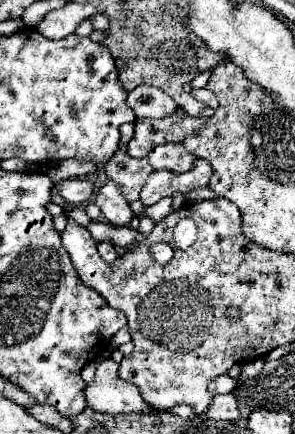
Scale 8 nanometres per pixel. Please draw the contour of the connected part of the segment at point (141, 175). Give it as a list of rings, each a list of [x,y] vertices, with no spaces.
[[[116,150],[112,160],[106,164],[106,176],[120,184],[122,194],[128,202],[138,200],[142,186],[146,184],[148,176],[154,172],[154,168],[148,164],[146,158],[132,158],[124,152]]]

